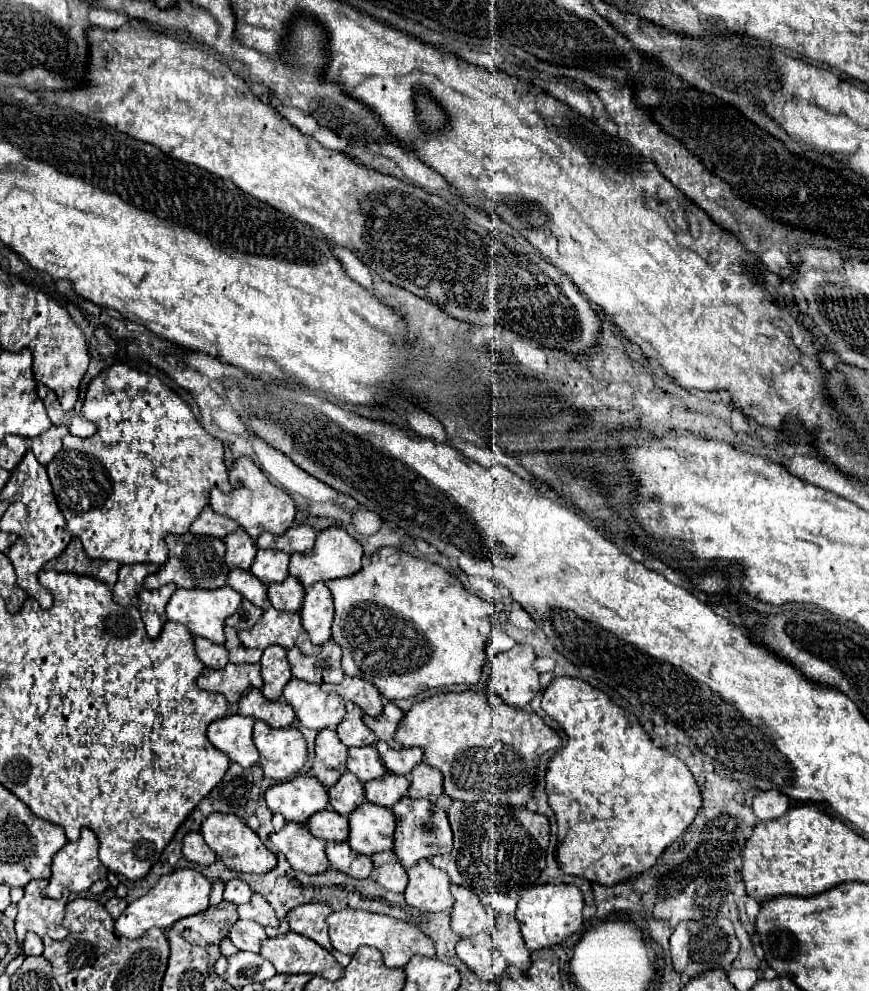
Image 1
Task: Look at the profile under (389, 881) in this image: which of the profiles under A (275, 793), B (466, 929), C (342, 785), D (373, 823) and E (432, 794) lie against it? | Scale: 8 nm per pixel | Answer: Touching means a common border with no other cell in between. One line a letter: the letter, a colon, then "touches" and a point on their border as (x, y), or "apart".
A: apart
B: apart
C: apart
D: touches (381, 851)
E: apart

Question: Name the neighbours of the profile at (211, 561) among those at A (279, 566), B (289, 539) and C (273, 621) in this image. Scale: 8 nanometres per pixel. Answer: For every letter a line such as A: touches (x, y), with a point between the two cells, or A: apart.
A: apart
B: apart
C: apart

